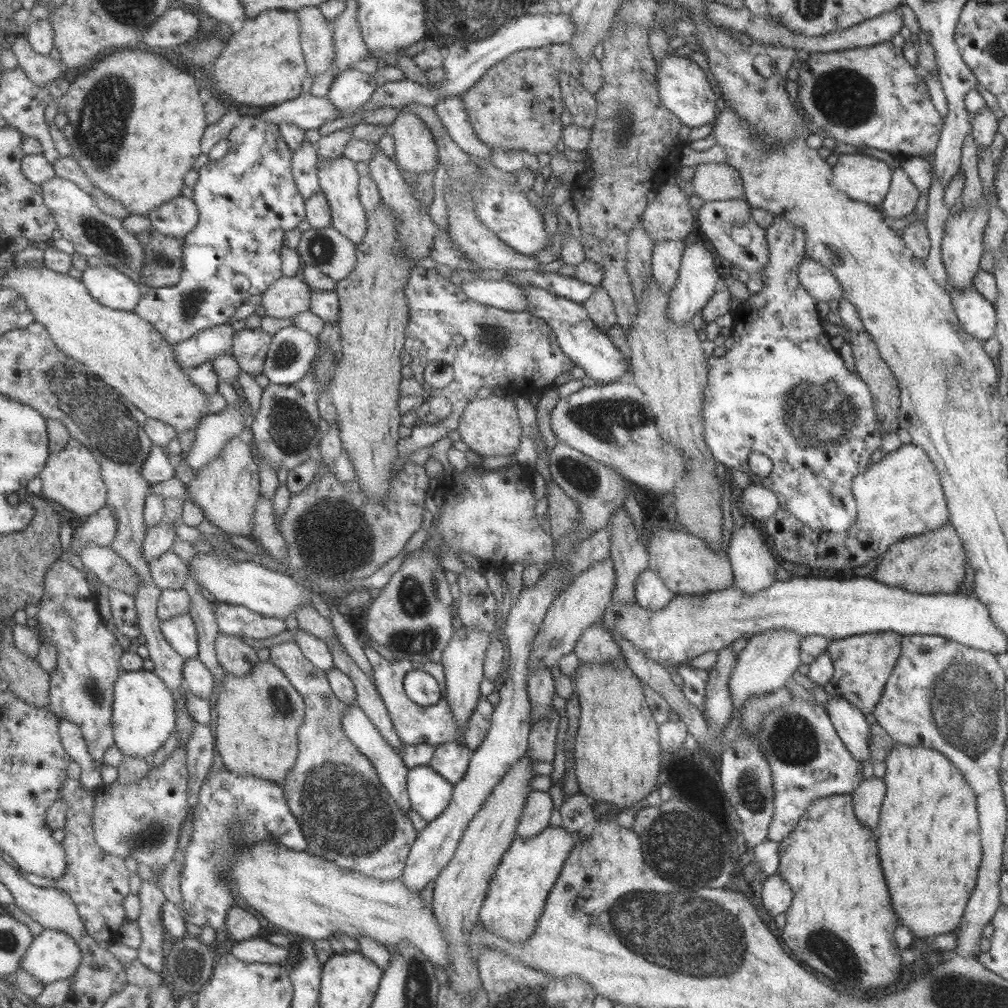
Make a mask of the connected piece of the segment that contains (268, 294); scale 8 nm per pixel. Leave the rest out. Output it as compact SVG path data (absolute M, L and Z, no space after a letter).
M298 276L279 277L262 292L261 306L273 318L293 318L308 310L311 288Z

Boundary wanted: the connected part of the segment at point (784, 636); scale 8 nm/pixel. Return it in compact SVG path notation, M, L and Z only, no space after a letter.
M779 628L766 630L747 639L744 649L738 652L735 666L728 680L734 714L740 712L742 704L749 698L764 695L783 687L800 665L799 643L801 635Z

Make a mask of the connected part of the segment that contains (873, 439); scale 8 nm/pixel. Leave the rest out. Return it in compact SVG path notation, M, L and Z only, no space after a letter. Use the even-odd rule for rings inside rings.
M775 215L771 218L768 226L764 227L764 233L768 248L767 262L760 270L762 277L761 289L752 295L749 295L746 300L740 303L735 309L735 318L740 318L740 321L735 322L732 326L733 346L730 350L726 350L723 356L707 356L707 385L703 391L703 414L704 419L704 441L711 451L712 457L717 464L723 464L727 469L733 469L747 474L751 483L761 485L768 488L778 498L779 506L786 511L789 511L795 520L807 526L807 528L817 532L835 532L841 533L847 530L849 526L855 522L857 511L856 502L851 492L852 479L867 470L870 465L869 455L875 448L882 443L883 434L878 432L878 424L875 422L875 415L873 415L873 400L871 399L869 389L859 379L856 371L848 372L843 365L842 359L839 357L837 350L830 346L829 339L822 327L822 319L817 313L816 302L809 296L809 293L800 285L797 276L797 269L799 264L806 258L805 254L805 239L806 236L802 230L797 228L793 222L789 222L787 218L781 215ZM752 452L760 452L765 454L773 469L769 476L761 478L755 476L747 464L747 456Z

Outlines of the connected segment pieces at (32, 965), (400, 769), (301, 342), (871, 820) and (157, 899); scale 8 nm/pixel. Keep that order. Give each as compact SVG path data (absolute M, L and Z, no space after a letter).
M44 929L33 939L33 944L25 954L20 970L32 974L37 980L46 985L72 977L83 962L84 952L81 951L80 943L70 934L60 930Z
M346 705L346 709L340 718L341 726L346 737L355 745L355 748L368 758L373 765L376 775L389 793L389 796L396 802L397 808L405 815L409 812L410 800L406 791L406 774L408 768L402 763L401 755L379 734L379 731L369 722L365 713L356 705Z
M293 324L273 334L262 374L269 383L291 385L307 374L317 352L317 338Z
M872 776L861 780L850 792L855 819L871 831L877 829L885 789L883 779Z
M145 881L141 883L136 896L140 900L140 913L136 922L141 935L136 958L145 968L160 972L164 964L163 948L161 948L164 926L160 914L166 899L157 888L157 884Z

